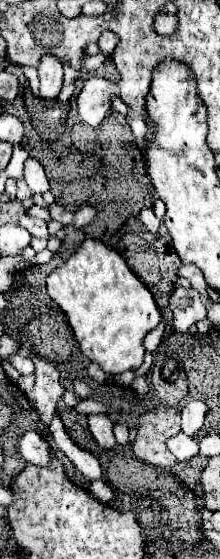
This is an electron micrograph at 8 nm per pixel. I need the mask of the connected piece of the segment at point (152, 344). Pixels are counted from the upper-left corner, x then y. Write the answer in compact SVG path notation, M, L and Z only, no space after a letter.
M160 322L158 328L146 336L144 346L146 346L148 352L154 352L154 350L158 348L158 344L160 344L160 340L162 340L162 334L164 334L164 322Z

